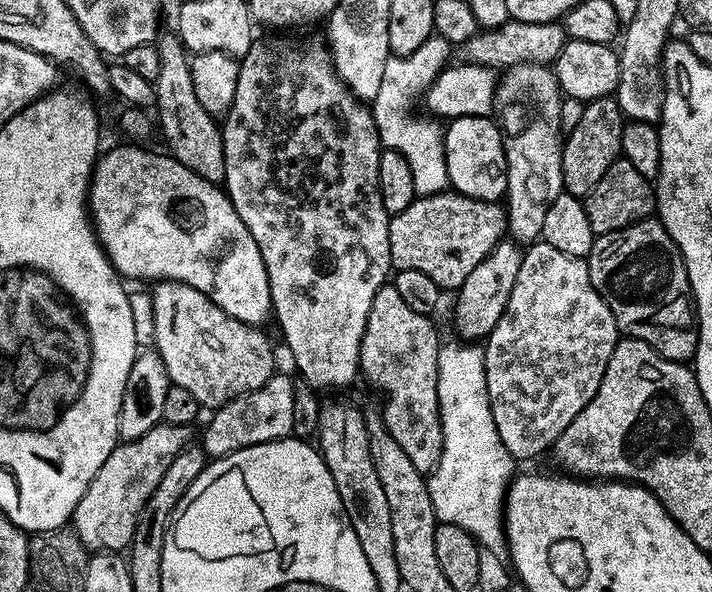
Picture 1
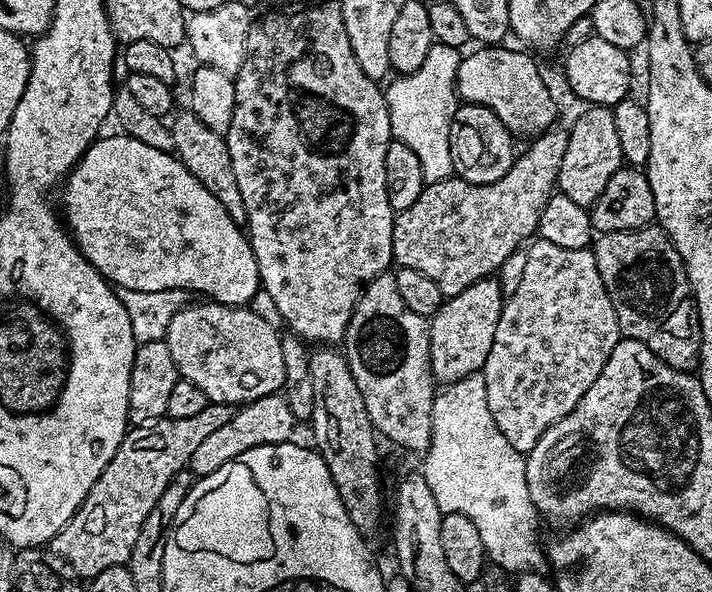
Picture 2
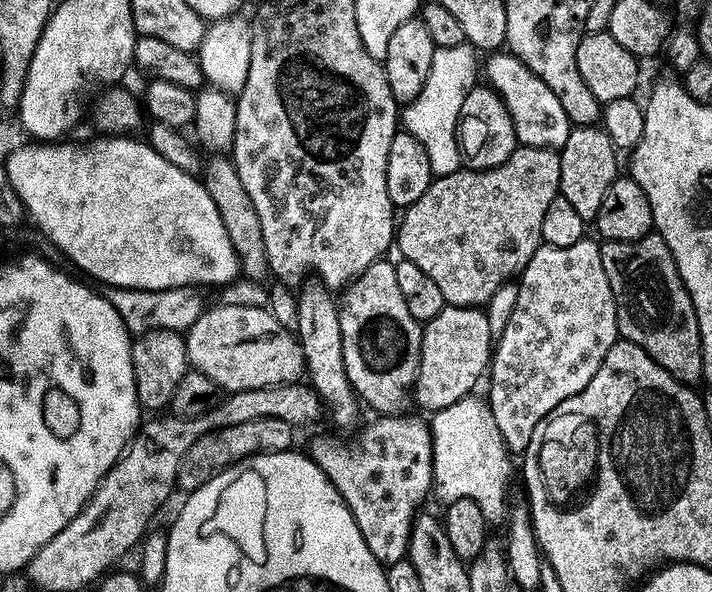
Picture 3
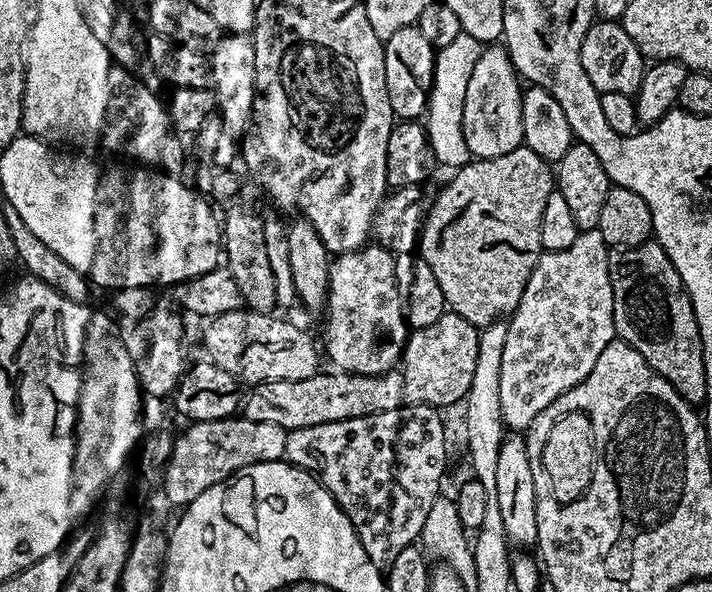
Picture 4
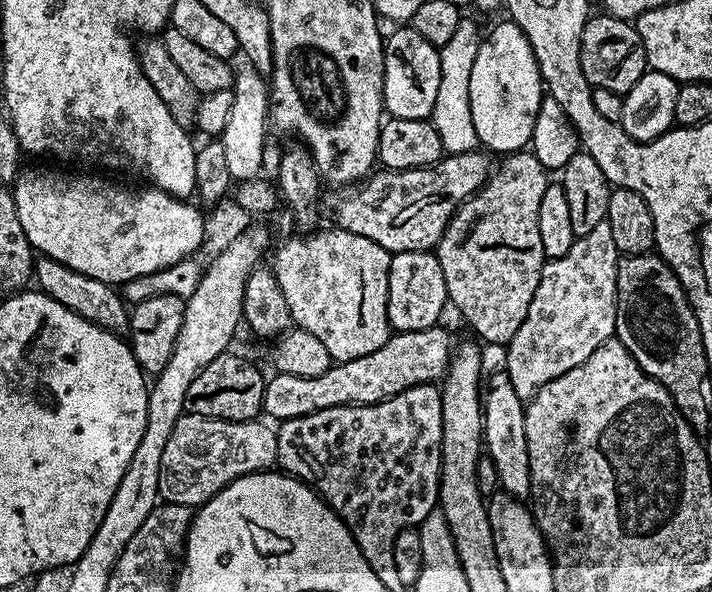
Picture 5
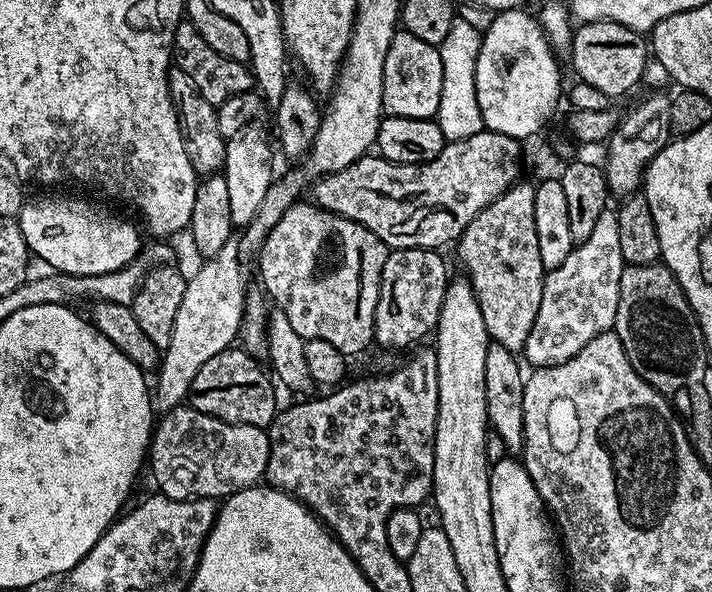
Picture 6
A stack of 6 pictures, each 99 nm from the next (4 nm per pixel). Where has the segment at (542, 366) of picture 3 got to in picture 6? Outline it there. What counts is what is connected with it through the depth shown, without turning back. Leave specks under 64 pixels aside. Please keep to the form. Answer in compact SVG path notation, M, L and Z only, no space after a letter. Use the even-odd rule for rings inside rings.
M606 210L598 217L590 238L575 245L562 266L545 275L542 302L538 302L538 318L530 326L523 359L532 363L533 369L549 368L566 362L598 334L609 331L618 314L618 290L622 270L626 267L618 239L618 218L615 211Z

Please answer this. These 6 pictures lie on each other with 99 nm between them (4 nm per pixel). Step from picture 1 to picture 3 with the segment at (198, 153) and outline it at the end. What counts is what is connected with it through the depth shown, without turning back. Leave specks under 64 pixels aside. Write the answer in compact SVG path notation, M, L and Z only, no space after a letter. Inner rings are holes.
M216 154L203 165L202 179L210 198L218 206L218 214L222 214L222 224L230 234L230 242L240 259L240 271L252 280L260 280L269 275L266 246L262 242L262 222L258 222L258 210L254 210L254 202L250 202L250 194L246 194L246 186L242 186L242 178L238 178L238 170L231 159L224 154Z

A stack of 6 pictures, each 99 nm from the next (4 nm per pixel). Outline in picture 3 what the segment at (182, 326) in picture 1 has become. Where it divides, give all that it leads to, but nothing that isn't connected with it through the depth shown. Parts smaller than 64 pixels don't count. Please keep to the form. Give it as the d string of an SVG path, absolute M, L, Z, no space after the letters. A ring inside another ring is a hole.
M220 304L217 308L204 310L201 316L186 331L188 362L195 371L206 374L225 393L242 390L273 388L279 384L297 383L305 375L304 352L299 339L290 329L284 329L276 321L269 309L247 308L244 304Z

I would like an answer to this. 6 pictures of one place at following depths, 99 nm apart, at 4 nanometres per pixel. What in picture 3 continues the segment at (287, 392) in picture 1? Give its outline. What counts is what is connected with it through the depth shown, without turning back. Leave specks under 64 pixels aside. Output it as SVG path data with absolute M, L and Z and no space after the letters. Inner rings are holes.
M262 418L254 422L242 422L242 426L219 428L217 432L207 432L181 458L176 475L176 488L187 494L198 490L210 478L231 468L247 456L257 456L260 452L287 452L293 447L293 425L282 422L278 418Z

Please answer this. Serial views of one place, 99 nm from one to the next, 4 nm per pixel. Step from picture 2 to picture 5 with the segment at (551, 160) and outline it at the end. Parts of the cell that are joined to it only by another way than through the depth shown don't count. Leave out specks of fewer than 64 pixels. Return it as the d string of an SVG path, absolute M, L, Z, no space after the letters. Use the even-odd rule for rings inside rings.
M531 151L513 152L501 160L504 161L489 175L480 191L464 201L452 215L434 251L442 266L442 278L446 278L451 307L460 311L461 318L477 332L475 335L485 345L507 346L514 334L518 334L518 326L526 322L530 298L534 298L534 290L538 290L540 275L546 263L542 234L538 234L538 206L542 202L542 194L546 194L550 177L542 162L538 162Z

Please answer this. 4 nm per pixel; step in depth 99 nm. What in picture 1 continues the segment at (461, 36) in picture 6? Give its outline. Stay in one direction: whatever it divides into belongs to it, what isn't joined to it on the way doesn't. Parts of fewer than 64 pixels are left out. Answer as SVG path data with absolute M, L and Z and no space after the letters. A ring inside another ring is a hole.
M433 34L429 40L422 42L414 54L405 56L389 55L386 71L382 73L382 87L370 101L372 117L384 148L394 150L410 162L410 174L414 174L414 190L417 197L433 196L449 187L444 153L444 133L441 121L427 115L415 116L412 107L416 100L432 87L436 75L443 72L454 52L454 46L446 38Z

